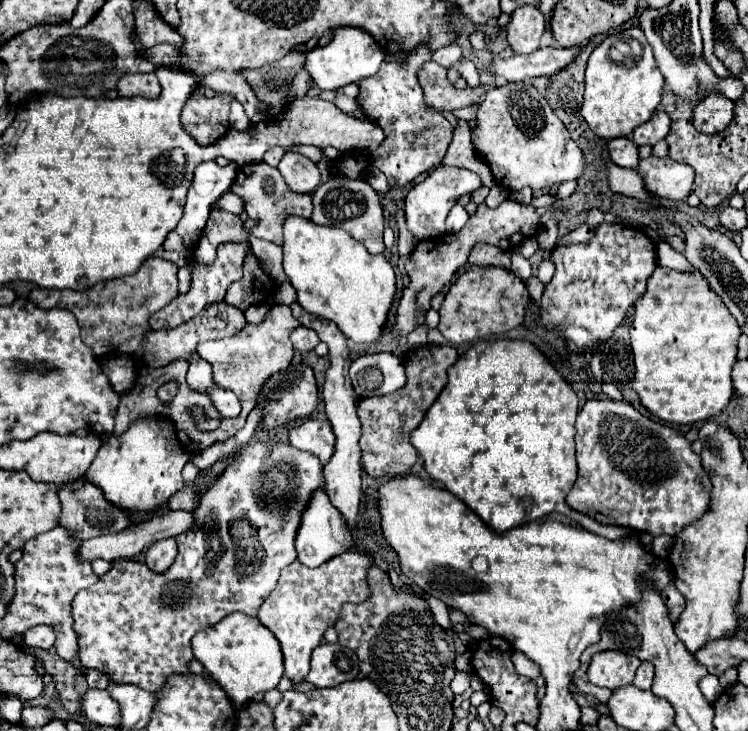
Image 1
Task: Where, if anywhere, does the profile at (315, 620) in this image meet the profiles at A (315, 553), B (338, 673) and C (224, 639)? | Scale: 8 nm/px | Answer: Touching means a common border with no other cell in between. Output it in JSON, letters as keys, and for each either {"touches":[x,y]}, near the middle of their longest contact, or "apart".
{"A":{"touches":[320,563]},"B":{"touches":[310,659]},"C":{"touches":[277,641]}}

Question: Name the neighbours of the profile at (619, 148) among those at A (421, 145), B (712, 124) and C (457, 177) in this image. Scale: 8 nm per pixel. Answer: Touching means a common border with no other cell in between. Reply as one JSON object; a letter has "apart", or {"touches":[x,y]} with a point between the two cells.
{"A":"apart","B":"apart","C":"apart"}

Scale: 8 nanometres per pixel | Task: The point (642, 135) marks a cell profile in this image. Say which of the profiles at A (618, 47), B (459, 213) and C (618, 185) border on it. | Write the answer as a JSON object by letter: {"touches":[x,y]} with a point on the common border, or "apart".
{"A":{"touches":[644,121]},"B":"apart","C":"apart"}

